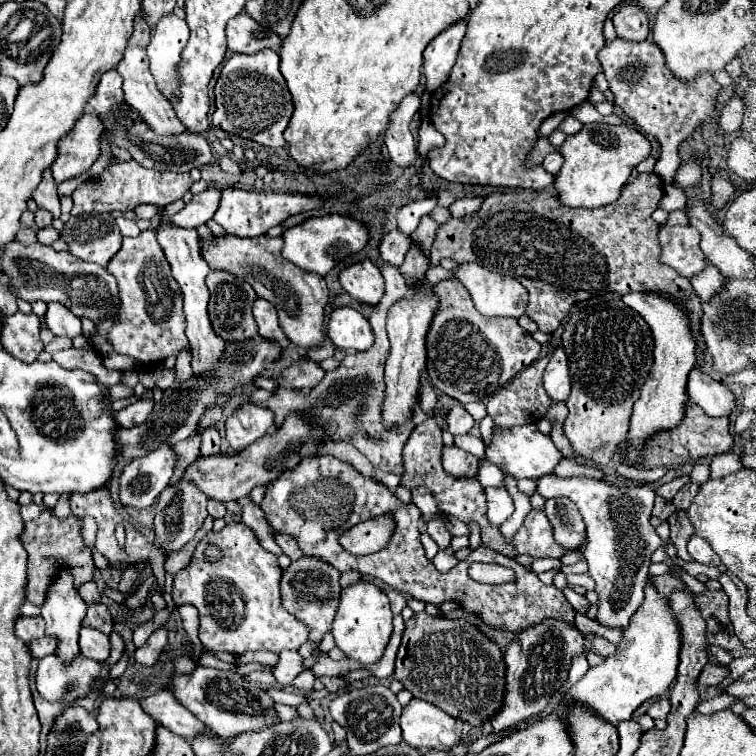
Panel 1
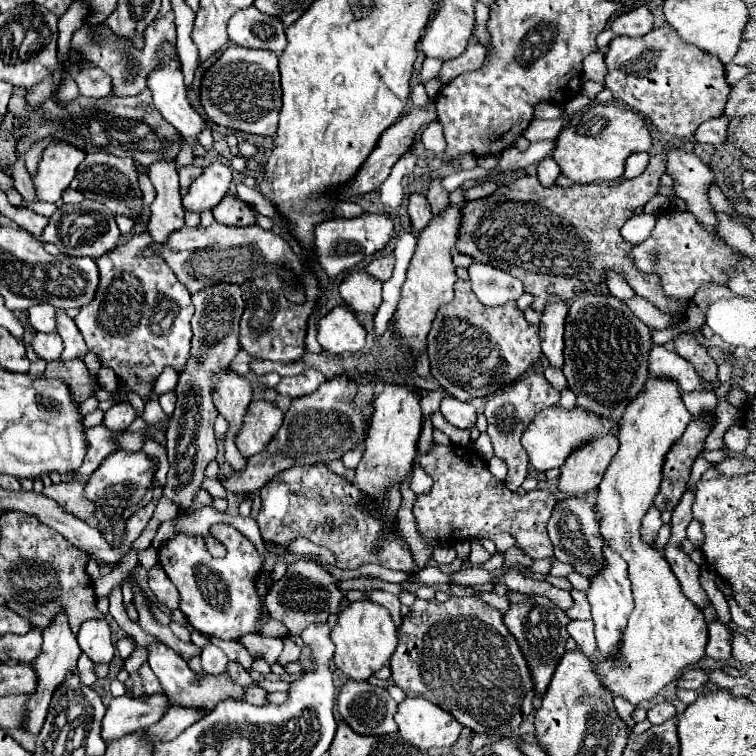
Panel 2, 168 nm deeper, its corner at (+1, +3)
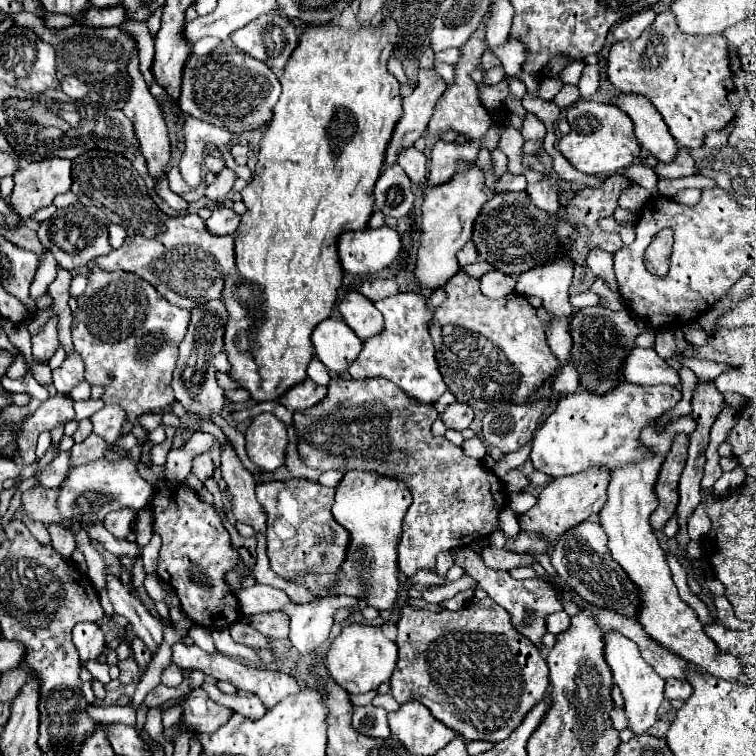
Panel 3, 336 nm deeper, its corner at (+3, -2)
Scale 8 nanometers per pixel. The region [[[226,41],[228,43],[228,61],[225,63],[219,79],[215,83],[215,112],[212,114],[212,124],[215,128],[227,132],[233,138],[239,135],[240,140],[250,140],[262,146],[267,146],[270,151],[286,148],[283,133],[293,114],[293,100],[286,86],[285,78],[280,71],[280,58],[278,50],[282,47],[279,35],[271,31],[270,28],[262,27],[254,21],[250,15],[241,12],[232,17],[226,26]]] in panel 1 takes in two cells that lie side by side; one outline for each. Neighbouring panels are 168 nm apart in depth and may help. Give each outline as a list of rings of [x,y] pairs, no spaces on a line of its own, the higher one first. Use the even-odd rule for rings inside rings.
[[[241,12],[226,26],[229,53],[257,53],[263,49],[280,50],[282,41],[270,28],[262,27],[250,15]]]
[[[263,49],[257,53],[229,53],[228,61],[225,63],[219,79],[215,83],[215,112],[212,114],[212,124],[215,128],[227,132],[233,138],[234,135],[239,135],[240,140],[250,140],[262,146],[267,146],[270,151],[286,148],[285,138],[283,133],[293,114],[293,100],[286,86],[285,78],[280,71],[280,58],[276,50]]]

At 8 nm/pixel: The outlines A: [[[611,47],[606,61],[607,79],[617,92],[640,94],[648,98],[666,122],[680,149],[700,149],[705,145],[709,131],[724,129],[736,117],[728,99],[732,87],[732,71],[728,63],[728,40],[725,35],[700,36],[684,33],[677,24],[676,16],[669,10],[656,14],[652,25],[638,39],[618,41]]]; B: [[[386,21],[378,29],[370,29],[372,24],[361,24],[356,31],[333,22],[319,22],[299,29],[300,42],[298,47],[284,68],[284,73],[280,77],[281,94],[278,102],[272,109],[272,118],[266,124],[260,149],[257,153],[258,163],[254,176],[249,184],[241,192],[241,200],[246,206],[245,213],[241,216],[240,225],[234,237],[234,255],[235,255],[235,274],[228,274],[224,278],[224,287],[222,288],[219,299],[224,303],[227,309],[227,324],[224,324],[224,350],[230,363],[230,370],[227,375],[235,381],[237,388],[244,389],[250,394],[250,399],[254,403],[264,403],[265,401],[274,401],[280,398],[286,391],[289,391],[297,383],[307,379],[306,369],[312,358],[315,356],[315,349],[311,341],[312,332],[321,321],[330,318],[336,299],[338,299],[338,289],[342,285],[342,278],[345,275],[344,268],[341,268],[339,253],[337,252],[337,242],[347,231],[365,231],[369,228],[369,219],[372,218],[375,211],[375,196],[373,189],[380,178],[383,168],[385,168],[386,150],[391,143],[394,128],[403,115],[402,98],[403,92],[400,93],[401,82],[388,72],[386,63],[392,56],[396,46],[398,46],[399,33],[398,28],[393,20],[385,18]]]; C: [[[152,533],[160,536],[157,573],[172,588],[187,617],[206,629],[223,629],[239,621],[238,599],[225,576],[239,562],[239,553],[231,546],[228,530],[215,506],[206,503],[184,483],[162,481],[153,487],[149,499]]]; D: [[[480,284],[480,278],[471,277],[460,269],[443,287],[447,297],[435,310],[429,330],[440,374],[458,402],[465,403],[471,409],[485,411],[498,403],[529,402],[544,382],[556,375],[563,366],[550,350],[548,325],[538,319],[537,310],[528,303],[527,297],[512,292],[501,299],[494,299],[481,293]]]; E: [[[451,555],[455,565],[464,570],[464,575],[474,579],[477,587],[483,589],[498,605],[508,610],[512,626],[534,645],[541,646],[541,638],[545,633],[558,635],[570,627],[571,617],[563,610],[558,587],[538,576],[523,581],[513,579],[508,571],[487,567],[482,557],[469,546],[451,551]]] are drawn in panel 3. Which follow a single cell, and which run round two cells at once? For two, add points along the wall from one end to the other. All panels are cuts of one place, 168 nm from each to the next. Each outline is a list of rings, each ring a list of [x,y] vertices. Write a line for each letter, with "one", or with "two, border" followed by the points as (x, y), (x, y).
A: one
B: one
C: one
D: one
E: two, border (562, 610), (551, 612), (546, 617), (544, 620), (546, 632)

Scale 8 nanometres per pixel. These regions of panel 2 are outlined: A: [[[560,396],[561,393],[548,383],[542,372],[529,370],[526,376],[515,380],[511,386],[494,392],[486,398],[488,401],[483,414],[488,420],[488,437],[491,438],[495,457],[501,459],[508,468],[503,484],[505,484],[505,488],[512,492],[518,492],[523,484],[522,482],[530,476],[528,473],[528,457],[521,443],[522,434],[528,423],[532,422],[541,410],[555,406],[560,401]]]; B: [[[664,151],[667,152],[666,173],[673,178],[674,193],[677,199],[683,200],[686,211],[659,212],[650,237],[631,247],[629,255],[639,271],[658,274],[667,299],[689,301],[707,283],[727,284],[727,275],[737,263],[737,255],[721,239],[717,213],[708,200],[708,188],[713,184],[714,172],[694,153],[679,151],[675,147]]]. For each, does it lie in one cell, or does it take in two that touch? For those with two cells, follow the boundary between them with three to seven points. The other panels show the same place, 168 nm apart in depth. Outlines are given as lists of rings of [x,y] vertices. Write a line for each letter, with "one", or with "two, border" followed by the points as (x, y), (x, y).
A: one
B: two, border (686, 211), (689, 211), (713, 236), (720, 239)

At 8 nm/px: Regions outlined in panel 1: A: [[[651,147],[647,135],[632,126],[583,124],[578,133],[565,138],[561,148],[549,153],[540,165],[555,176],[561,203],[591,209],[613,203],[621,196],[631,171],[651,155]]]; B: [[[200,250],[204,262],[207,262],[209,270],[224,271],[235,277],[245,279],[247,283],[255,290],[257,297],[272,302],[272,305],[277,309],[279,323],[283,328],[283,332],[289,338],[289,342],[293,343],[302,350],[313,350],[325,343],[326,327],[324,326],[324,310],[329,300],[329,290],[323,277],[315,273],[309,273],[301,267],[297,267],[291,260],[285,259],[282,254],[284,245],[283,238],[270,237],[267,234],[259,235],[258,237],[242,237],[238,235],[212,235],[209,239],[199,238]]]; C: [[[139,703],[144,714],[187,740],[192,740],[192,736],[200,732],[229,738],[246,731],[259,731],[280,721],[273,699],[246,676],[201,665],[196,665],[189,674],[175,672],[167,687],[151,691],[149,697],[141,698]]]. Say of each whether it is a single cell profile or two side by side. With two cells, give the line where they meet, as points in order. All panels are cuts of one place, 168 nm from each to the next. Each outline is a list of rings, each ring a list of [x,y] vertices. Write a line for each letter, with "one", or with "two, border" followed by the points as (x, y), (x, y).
A: two, border (558, 150), (563, 162), (556, 176)
B: one
C: two, border (168, 686), (169, 693), (210, 732)

